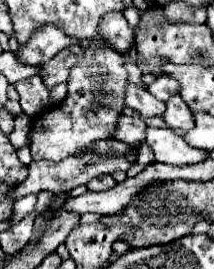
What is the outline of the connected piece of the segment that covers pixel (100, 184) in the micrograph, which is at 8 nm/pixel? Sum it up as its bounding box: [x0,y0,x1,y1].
[86,175,116,191]

